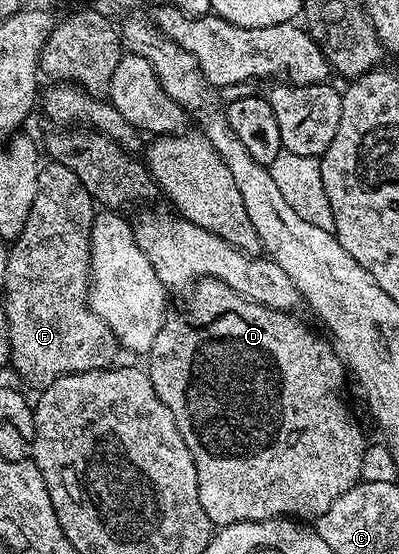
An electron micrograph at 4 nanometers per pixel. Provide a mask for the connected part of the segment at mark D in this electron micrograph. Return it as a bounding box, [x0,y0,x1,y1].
[145,279,369,527]

